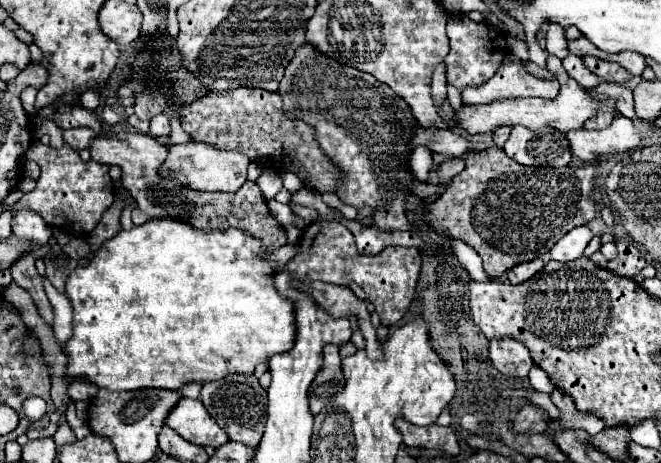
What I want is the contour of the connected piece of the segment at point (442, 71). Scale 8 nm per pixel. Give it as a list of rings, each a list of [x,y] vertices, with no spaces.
[[[440,63],[436,67],[434,79],[432,79],[432,97],[434,97],[434,103],[440,103],[446,97],[446,67],[444,67],[444,63]]]

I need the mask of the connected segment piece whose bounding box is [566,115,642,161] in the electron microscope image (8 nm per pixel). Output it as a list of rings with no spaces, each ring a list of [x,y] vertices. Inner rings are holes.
[[[622,115],[614,119],[610,127],[588,131],[576,129],[568,131],[566,139],[570,141],[570,151],[582,161],[594,161],[598,155],[616,155],[630,149],[636,149],[642,139],[634,123]]]

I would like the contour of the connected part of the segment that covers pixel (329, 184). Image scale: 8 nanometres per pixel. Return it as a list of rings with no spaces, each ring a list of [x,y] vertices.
[[[238,87],[220,93],[208,91],[208,95],[192,101],[180,111],[180,123],[192,141],[202,141],[224,151],[246,151],[250,161],[264,157],[276,173],[292,171],[302,179],[304,187],[320,193],[336,193],[336,169],[328,163],[324,151],[320,151],[314,129],[302,119],[284,115],[282,97],[278,93],[252,87]]]

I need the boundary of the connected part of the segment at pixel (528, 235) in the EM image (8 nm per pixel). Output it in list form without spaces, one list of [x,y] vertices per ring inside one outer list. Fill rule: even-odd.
[[[500,147],[468,153],[464,155],[464,161],[466,169],[458,173],[452,179],[452,185],[442,193],[442,197],[428,207],[428,223],[432,223],[434,231],[444,233],[452,239],[462,239],[464,243],[474,247],[482,257],[488,279],[496,279],[520,263],[542,257],[570,229],[574,229],[576,225],[586,225],[596,217],[594,199],[588,195],[594,189],[592,181],[596,165],[580,167],[572,173],[570,167],[526,167],[514,163],[514,159],[508,159]]]

